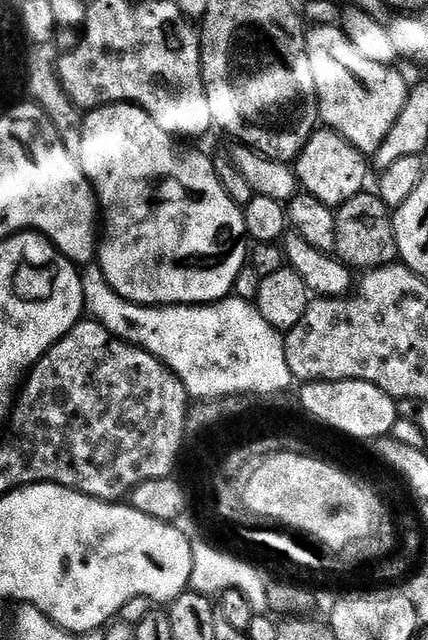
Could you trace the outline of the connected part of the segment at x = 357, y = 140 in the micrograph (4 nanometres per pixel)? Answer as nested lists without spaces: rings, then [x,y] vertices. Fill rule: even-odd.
[[[313,25],[304,39],[314,75],[318,118],[327,129],[340,134],[365,156],[375,154],[398,118],[408,99],[410,82],[392,66],[374,64],[366,56],[358,56],[358,48],[350,44],[339,25]]]

